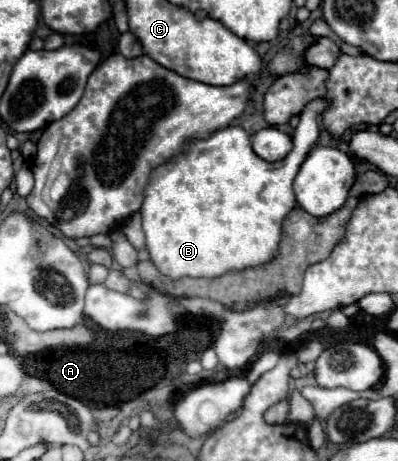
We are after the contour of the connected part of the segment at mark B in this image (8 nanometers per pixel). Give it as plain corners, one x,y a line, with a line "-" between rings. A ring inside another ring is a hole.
321,98
311,100
305,106
292,136
293,150
281,162
269,164
259,160
251,148
249,134
239,126
227,126
213,132
207,140
195,140
187,154
179,154
175,160
155,168
145,192
141,218
147,252
157,270
169,278
217,278
227,272
243,272
247,268
269,264
279,254
283,218
295,206
293,180
311,148
319,142
317,114
321,114
323,108
325,100

